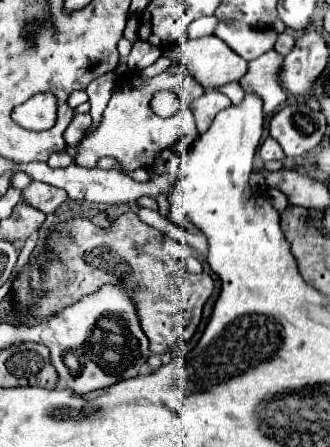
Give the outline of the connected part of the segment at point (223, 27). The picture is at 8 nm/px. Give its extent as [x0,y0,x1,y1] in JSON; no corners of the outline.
[215,21,277,61]

